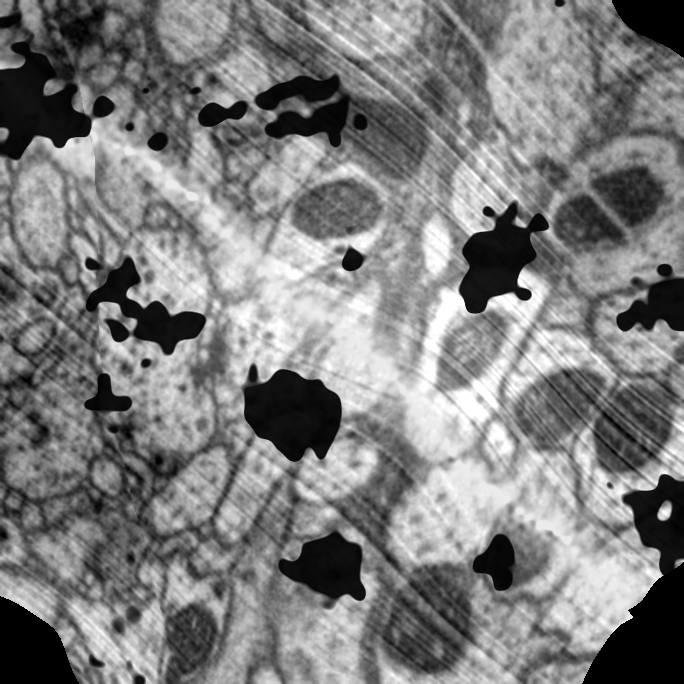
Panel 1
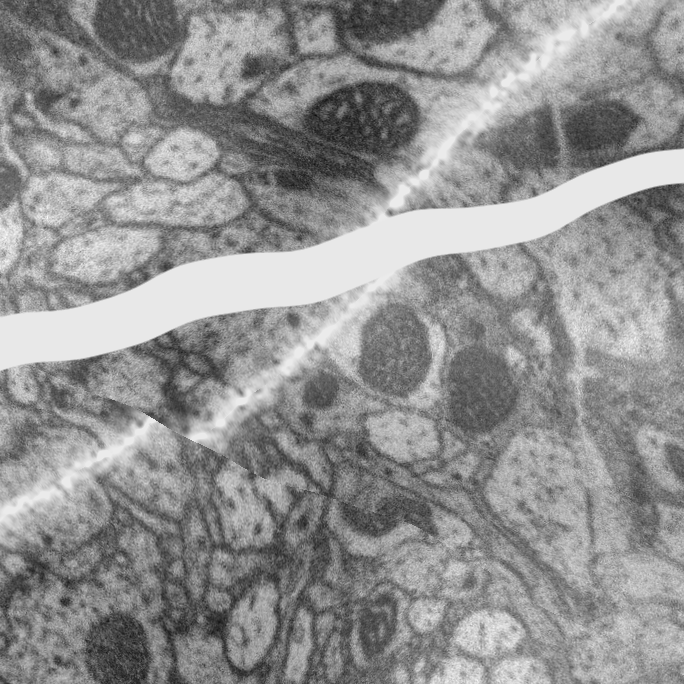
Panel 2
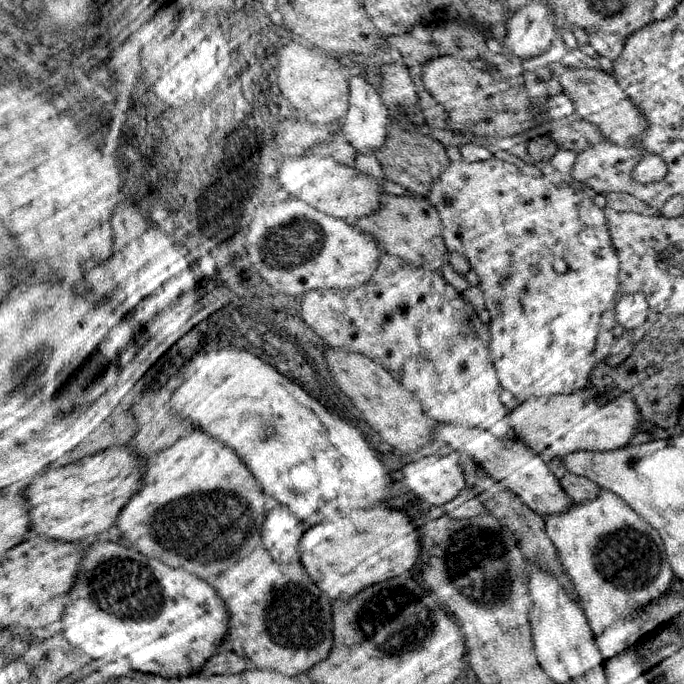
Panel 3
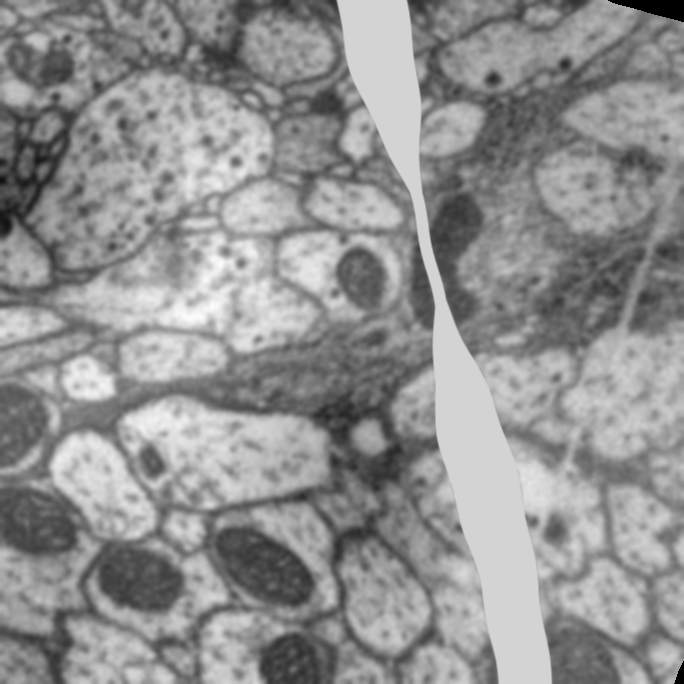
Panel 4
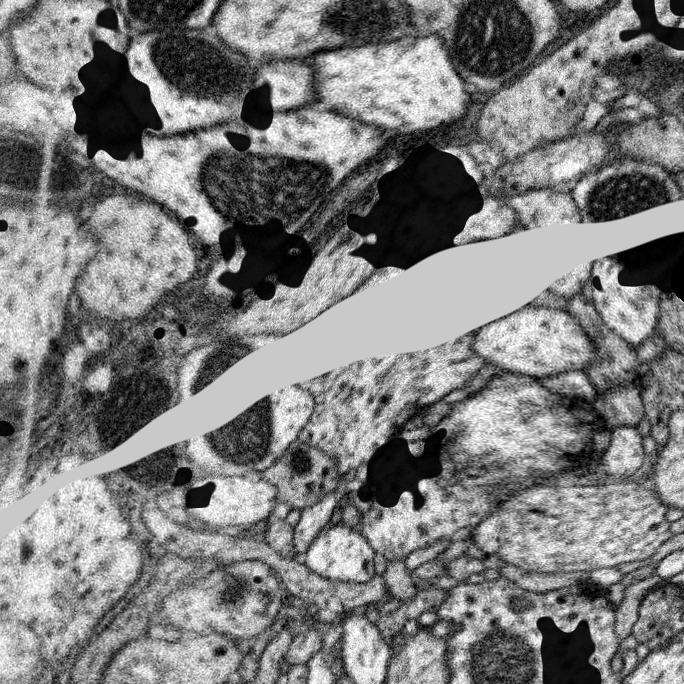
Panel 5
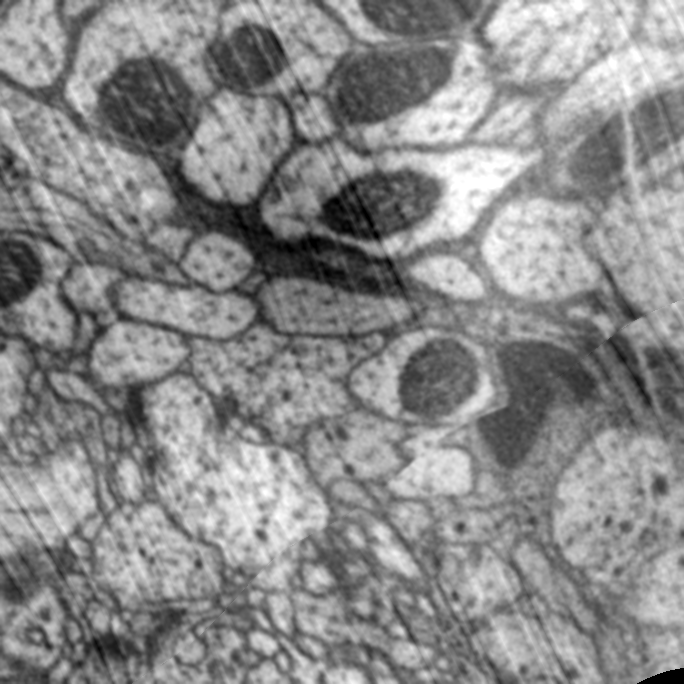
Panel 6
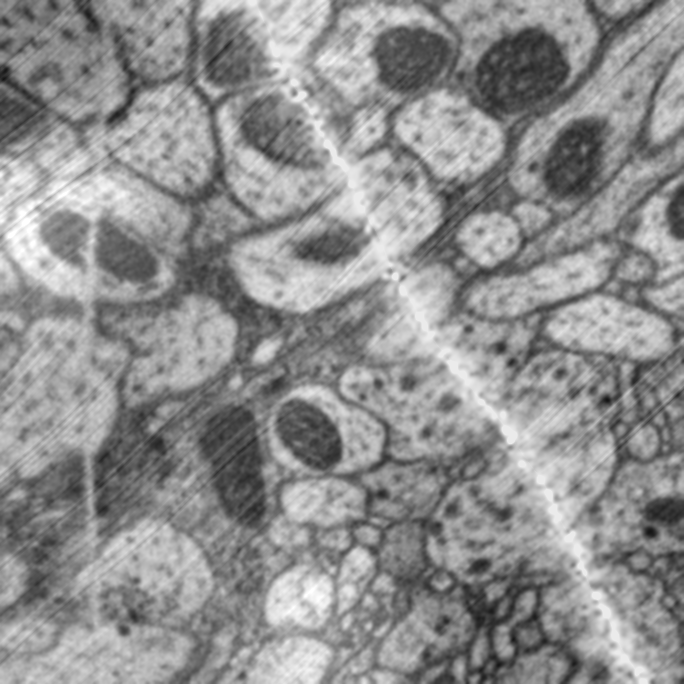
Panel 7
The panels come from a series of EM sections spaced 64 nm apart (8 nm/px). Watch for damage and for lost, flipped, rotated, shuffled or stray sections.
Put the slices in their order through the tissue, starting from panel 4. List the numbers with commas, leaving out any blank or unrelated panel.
4, 3, 7, 1, 6, 5, 2

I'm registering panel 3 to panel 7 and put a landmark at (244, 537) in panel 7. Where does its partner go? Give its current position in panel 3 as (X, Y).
(243, 116)

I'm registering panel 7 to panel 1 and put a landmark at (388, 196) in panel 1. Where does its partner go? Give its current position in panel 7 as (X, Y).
(267, 403)

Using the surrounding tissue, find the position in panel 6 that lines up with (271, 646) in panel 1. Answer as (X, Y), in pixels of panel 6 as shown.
(39, 187)

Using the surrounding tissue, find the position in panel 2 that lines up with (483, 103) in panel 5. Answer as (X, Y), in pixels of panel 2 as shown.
(146, 90)

